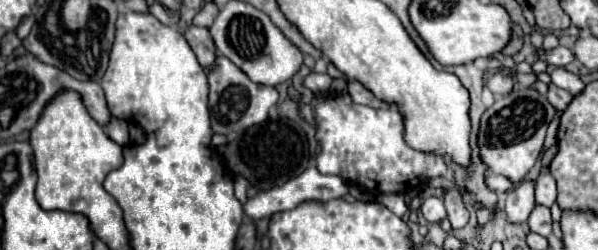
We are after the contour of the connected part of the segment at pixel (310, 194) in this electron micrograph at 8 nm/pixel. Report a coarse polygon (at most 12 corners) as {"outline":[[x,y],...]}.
{"outline":[[315,166],[243,205],[259,220],[293,210],[305,200],[347,194],[339,176]]}

